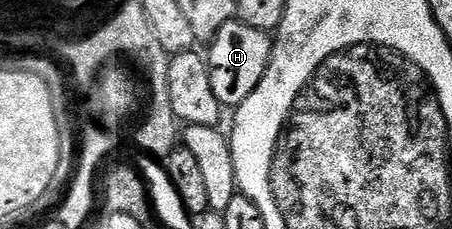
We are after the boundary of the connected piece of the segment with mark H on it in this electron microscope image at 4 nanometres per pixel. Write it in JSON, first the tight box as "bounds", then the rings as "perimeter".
{"bounds":[205,18,273,109],"perimeter":[[[238,18],[225,22],[221,30],[217,30],[215,39],[210,41],[208,52],[205,52],[209,82],[213,82],[213,94],[217,94],[219,103],[228,109],[239,107],[261,82],[271,61],[273,40],[261,30],[253,30],[253,26],[245,26]]]}

